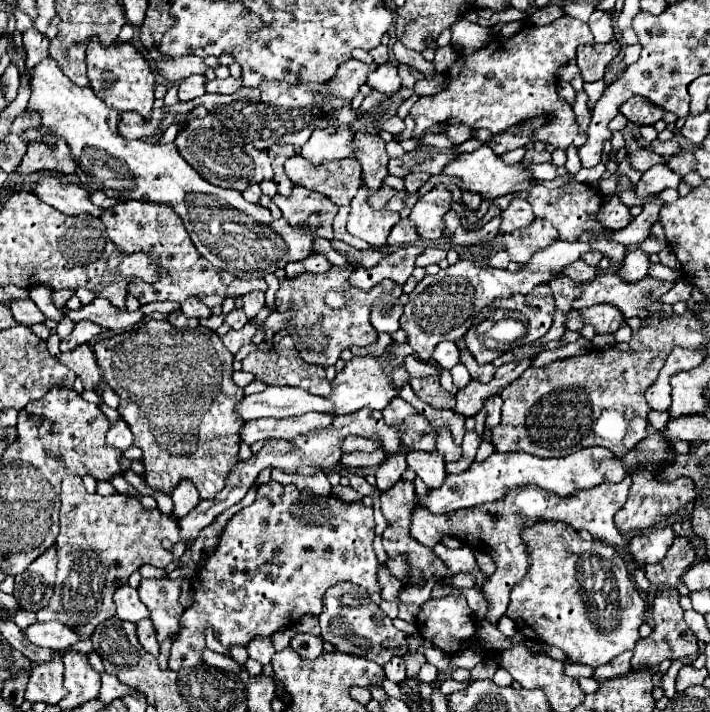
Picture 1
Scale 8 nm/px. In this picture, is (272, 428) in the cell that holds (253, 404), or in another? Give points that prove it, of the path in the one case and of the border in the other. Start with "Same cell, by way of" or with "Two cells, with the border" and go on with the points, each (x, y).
Two cells, with the border (245, 422), (261, 418), (294, 418), (297, 416), (305, 415), (309, 412), (326, 412), (327, 414), (333, 414)

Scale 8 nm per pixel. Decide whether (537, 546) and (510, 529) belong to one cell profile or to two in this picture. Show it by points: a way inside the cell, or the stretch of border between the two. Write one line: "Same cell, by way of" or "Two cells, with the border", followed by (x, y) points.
Two cells, with the border (527, 572), (530, 555), (525, 550), (520, 533), (524, 530), (524, 527), (531, 527), (534, 523), (539, 523), (539, 520), (549, 521)

